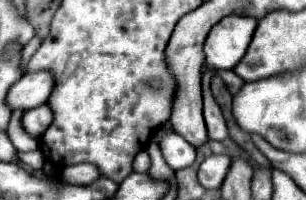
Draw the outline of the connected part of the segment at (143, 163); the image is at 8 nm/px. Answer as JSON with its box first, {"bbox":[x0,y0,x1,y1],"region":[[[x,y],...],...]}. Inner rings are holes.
{"bbox":[133,150,151,172],"region":[[[141,150],[137,156],[135,156],[135,162],[133,162],[133,170],[137,172],[147,172],[151,168],[151,158],[145,150]]]}

